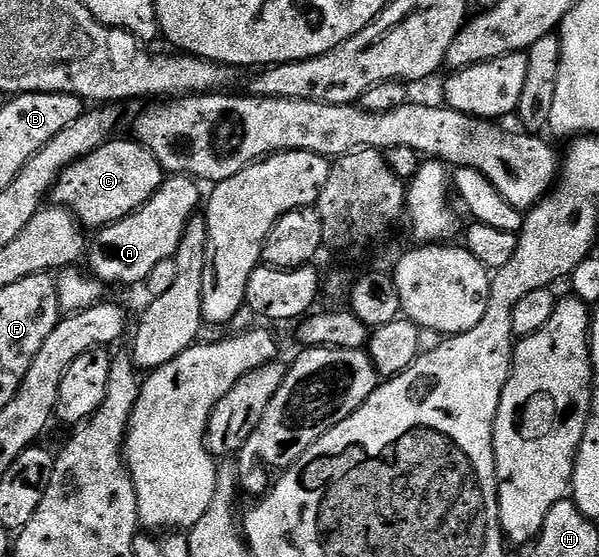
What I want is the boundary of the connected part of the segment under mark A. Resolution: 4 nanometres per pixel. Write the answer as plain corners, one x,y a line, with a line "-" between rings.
167,175
162,185
152,194
152,198
145,200
138,210
131,216
125,216
123,220
117,220
115,224
107,224
105,228
93,237
88,248
89,271
97,276
107,286
118,284
141,285
148,278
148,273
165,260
173,260
176,250
180,246
180,238
184,238
184,230
190,219
199,211
204,196
198,193
199,181
188,176

